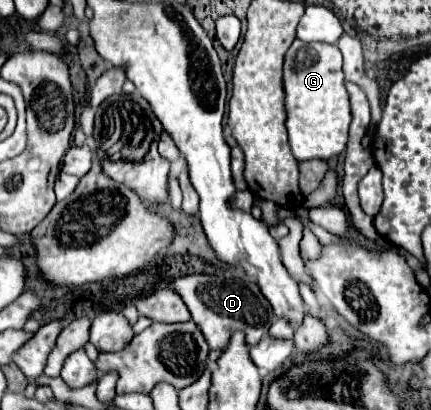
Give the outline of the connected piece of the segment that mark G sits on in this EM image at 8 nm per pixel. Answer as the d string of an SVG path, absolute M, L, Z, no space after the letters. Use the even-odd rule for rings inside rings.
M295 40L285 56L283 88L287 104L287 132L293 156L305 160L329 160L347 148L351 102L343 82L343 56L337 44Z

